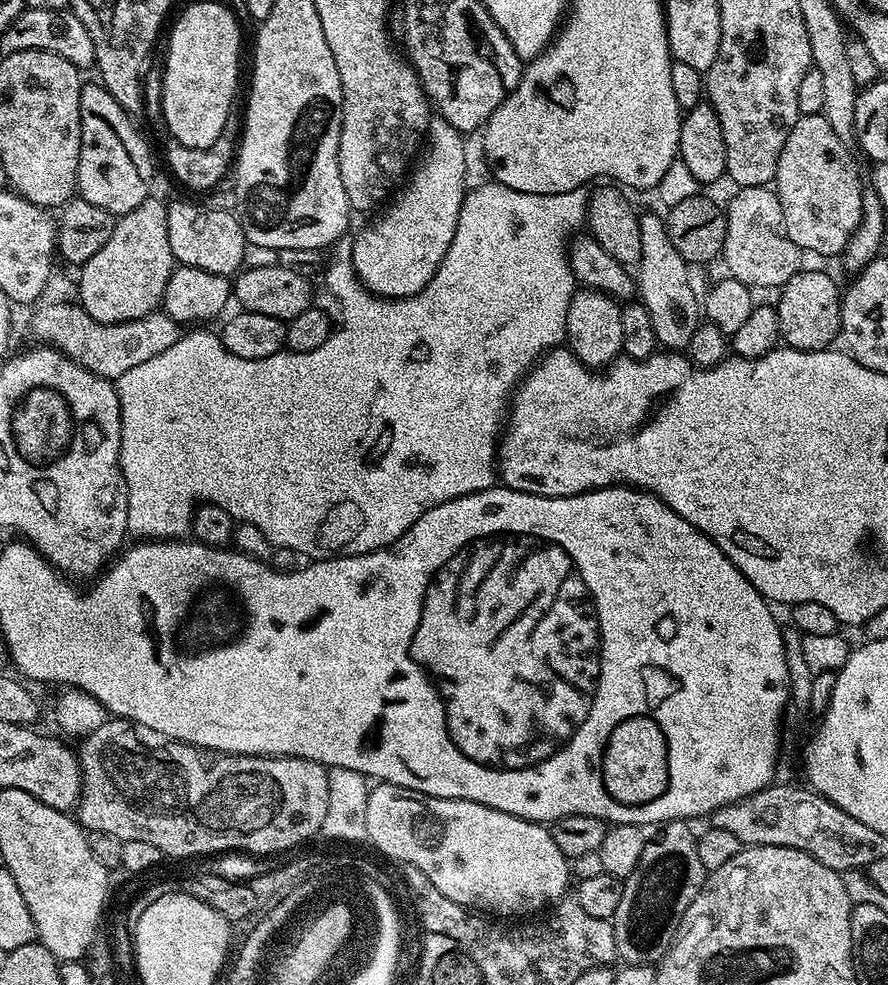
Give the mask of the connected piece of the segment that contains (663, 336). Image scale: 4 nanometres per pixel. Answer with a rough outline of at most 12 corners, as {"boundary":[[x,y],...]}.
{"boundary":[[639,217],[634,272],[656,343],[687,349],[702,323],[665,217]]}

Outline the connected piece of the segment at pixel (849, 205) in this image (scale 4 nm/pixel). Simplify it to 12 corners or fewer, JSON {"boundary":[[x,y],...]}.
{"boundary":[[822,114],[786,134],[774,191],[785,233],[839,257],[866,184]]}

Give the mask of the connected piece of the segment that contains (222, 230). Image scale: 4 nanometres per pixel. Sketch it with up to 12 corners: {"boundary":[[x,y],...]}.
{"boundary":[[168,204],[177,265],[231,277],[246,241],[237,213]]}

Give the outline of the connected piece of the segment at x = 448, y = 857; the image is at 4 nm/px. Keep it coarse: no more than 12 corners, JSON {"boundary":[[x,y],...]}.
{"boundary":[[380,782],[367,843],[450,902],[524,918],[567,893],[545,825]]}

